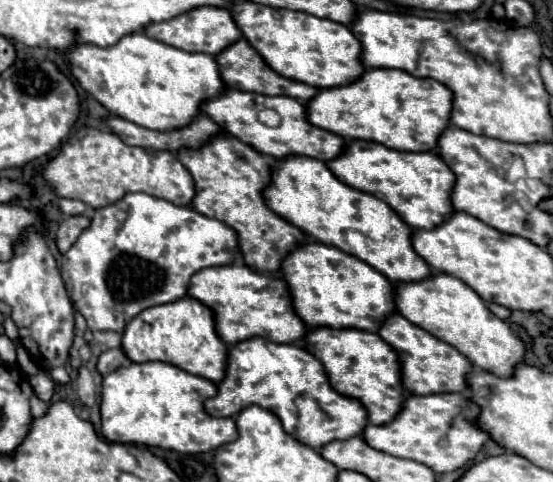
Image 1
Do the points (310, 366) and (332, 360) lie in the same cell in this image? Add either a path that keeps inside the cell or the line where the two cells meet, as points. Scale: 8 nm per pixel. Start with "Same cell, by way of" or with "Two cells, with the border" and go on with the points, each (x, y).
Two cells, with the border (296, 343), (312, 353), (322, 363), (334, 391), (344, 395), (344, 397), (357, 399), (362, 403), (366, 408), (369, 422)

